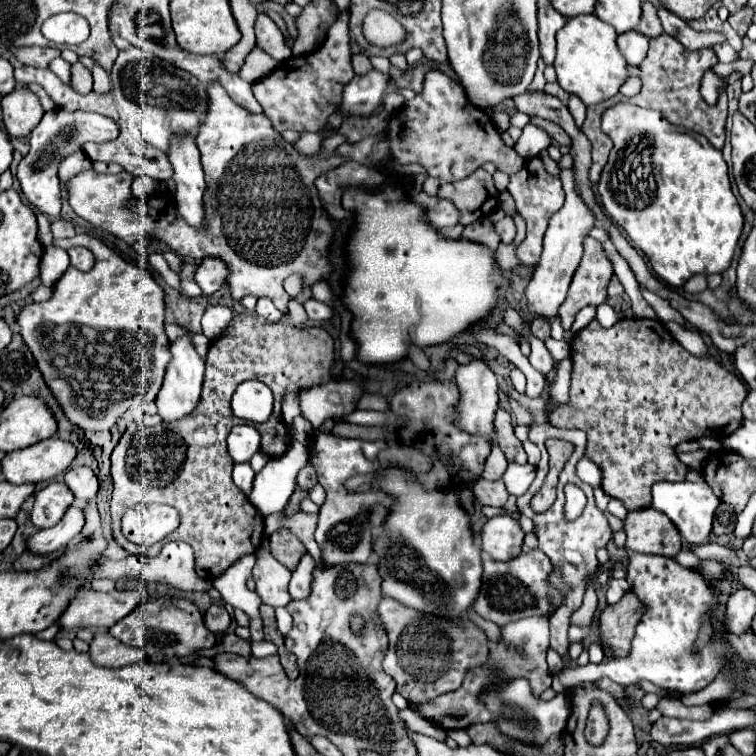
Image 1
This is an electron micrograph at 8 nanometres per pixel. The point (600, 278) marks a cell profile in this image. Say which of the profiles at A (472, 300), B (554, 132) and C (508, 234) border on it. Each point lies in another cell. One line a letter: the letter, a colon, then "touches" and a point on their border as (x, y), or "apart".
A: apart
B: apart
C: apart

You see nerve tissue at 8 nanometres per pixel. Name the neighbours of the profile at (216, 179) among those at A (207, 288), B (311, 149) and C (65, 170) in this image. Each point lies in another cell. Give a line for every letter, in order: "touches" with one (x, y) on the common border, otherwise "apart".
A: touches (221, 261)
B: touches (302, 153)
C: touches (76, 174)

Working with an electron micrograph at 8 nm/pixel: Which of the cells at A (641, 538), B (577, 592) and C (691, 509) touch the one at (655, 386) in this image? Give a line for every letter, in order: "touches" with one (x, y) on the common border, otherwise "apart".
A: touches (639, 509)
B: touches (573, 428)
C: touches (663, 481)

